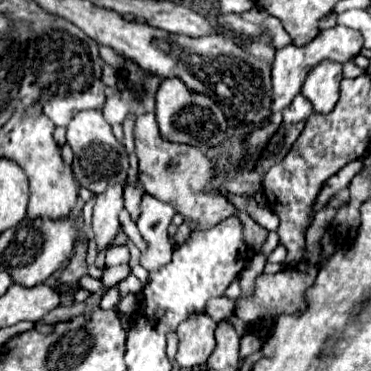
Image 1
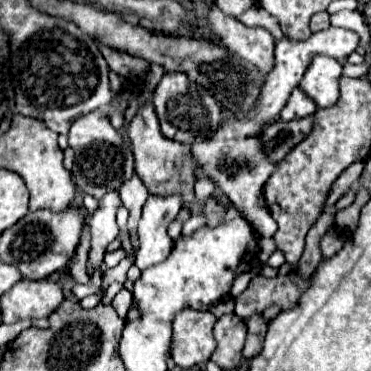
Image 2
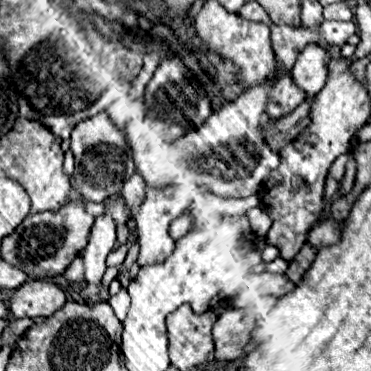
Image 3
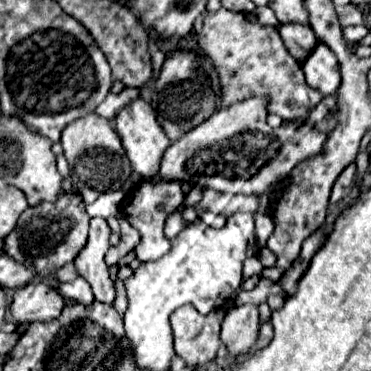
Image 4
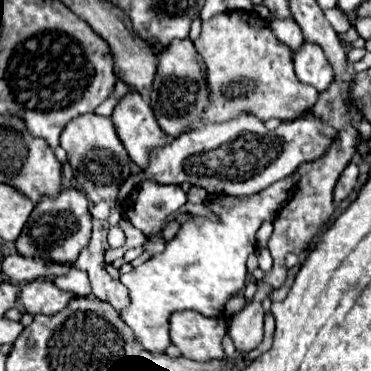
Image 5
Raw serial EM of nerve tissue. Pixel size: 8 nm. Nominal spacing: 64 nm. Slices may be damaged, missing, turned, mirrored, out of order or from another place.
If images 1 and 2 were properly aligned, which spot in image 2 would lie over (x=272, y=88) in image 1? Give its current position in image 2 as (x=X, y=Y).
(x=271, y=87)

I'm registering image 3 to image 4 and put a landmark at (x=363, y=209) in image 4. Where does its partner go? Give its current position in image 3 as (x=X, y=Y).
(x=362, y=202)

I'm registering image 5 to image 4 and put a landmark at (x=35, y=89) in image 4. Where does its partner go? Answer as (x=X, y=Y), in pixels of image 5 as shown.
(x=37, y=87)

